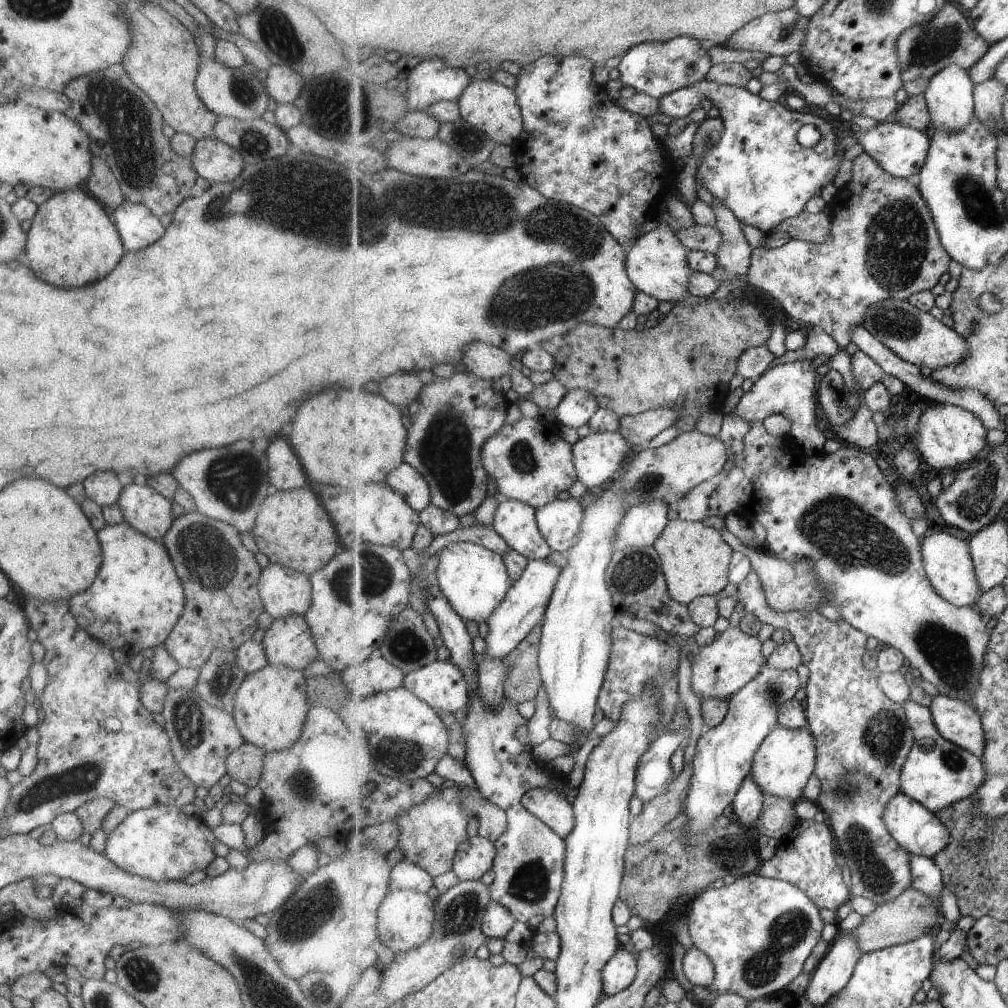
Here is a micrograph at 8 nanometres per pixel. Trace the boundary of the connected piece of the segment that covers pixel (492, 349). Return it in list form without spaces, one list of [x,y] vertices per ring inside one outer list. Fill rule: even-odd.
[[[471,342],[465,346],[463,361],[468,372],[484,380],[499,380],[505,374],[511,374],[513,360],[511,356],[493,344],[487,342]]]

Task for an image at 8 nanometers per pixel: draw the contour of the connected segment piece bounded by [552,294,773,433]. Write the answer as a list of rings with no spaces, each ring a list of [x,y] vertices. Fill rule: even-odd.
[[[688,294],[655,327],[641,332],[581,322],[561,337],[563,346],[554,355],[556,362],[552,372],[555,379],[569,391],[588,391],[598,399],[600,408],[613,410],[622,418],[665,406],[681,408],[684,411],[679,412],[681,418],[676,427],[685,433],[695,431],[699,418],[705,412],[720,410],[730,393],[729,380],[733,380],[733,376],[737,374],[739,358],[748,349],[766,344],[771,338],[771,330],[773,328],[769,324],[769,318],[763,314],[760,305],[744,300],[742,295],[736,295],[735,301],[729,302],[726,299]]]

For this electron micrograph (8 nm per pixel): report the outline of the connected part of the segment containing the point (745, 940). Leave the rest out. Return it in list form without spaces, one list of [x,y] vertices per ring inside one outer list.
[[[757,872],[736,878],[729,886],[710,886],[689,903],[687,913],[695,947],[711,958],[716,970],[715,980],[706,987],[714,996],[713,999],[704,999],[707,1006],[713,1006],[723,994],[739,994],[751,1001],[781,992],[804,972],[807,960],[818,946],[825,928],[819,908],[803,890],[791,882],[763,877]]]

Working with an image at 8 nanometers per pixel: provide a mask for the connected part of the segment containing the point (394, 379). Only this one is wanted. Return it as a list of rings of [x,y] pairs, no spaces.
[[[395,374],[381,382],[381,394],[401,410],[407,411],[408,407],[417,399],[423,390],[423,382],[417,374]]]

